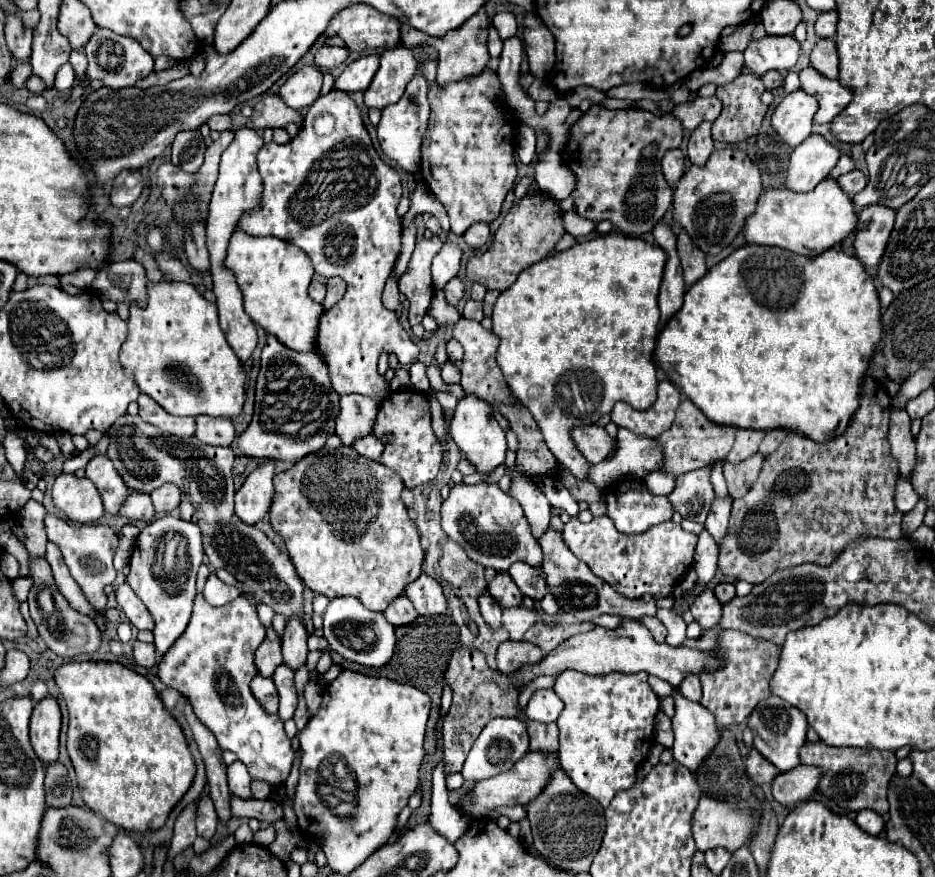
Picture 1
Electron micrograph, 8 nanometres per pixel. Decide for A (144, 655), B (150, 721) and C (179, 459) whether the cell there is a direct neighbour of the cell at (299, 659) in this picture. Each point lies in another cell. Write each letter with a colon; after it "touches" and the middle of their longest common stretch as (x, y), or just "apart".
A: apart
B: apart
C: touches (296, 619)

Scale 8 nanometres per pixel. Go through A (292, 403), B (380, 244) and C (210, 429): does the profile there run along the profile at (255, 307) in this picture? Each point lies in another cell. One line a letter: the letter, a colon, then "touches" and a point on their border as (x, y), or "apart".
A: touches (288, 346)
B: touches (283, 240)
C: apart

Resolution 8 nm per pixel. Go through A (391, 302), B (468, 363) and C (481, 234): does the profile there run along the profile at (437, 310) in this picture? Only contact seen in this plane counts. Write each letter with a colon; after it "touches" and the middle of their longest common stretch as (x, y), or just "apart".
A: apart
B: touches (456, 322)
C: apart

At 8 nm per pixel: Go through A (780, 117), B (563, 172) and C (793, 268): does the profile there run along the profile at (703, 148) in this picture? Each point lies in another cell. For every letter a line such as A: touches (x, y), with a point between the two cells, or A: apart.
A: apart
B: apart
C: apart

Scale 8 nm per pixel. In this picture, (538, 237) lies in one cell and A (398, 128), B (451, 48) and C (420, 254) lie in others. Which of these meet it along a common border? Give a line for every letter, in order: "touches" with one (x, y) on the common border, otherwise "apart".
A: apart
B: apart
C: apart

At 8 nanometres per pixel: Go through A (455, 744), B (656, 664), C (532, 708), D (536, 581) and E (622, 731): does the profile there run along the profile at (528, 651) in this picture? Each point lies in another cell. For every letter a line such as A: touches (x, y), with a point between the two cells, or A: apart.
A: touches (504, 672)
B: touches (528, 663)
C: apart
D: apart
E: apart

